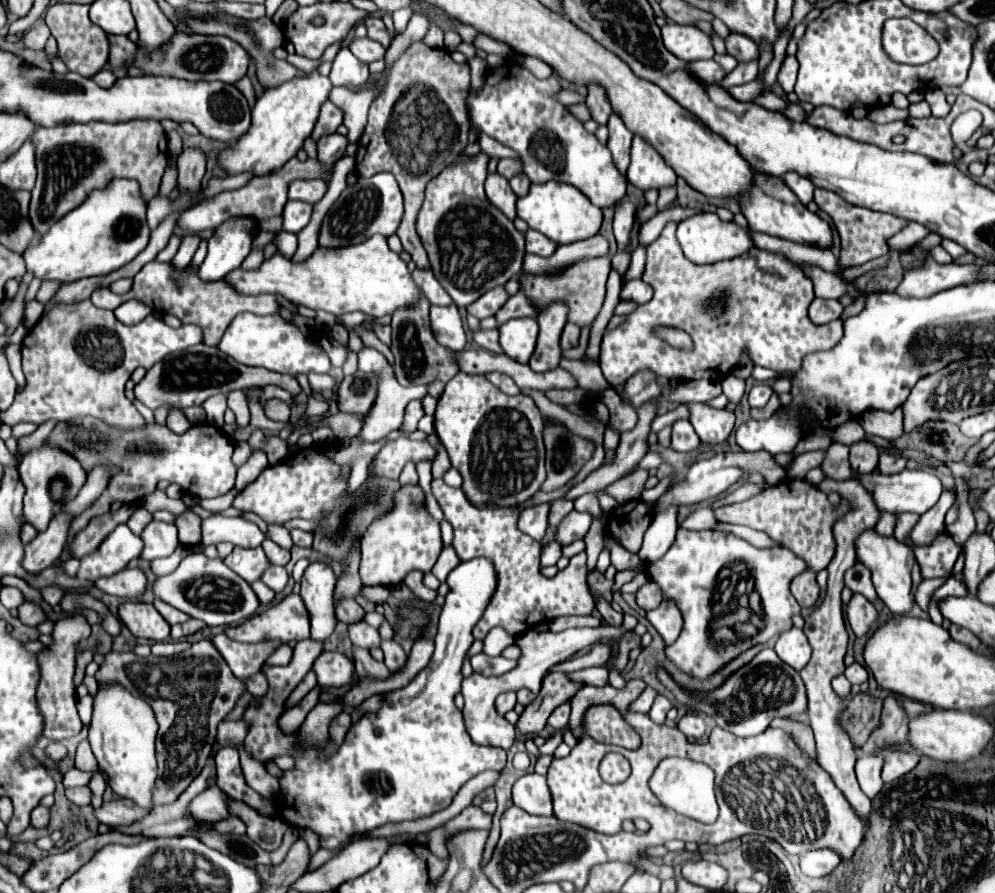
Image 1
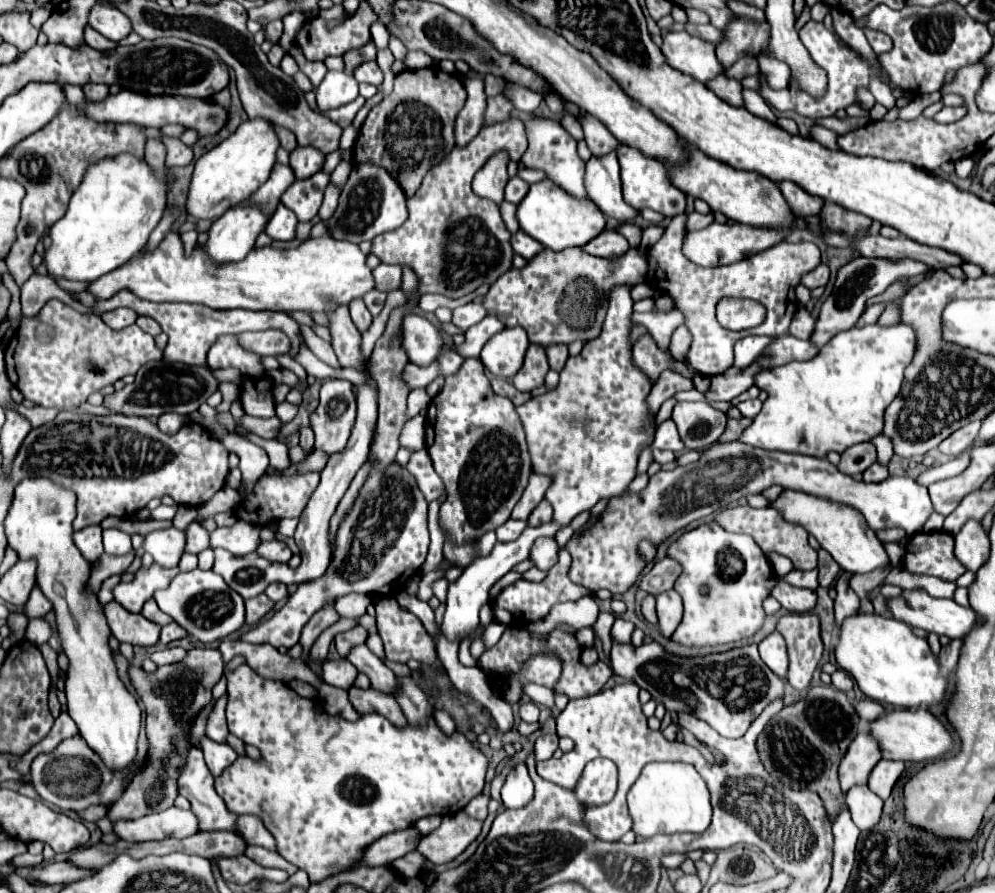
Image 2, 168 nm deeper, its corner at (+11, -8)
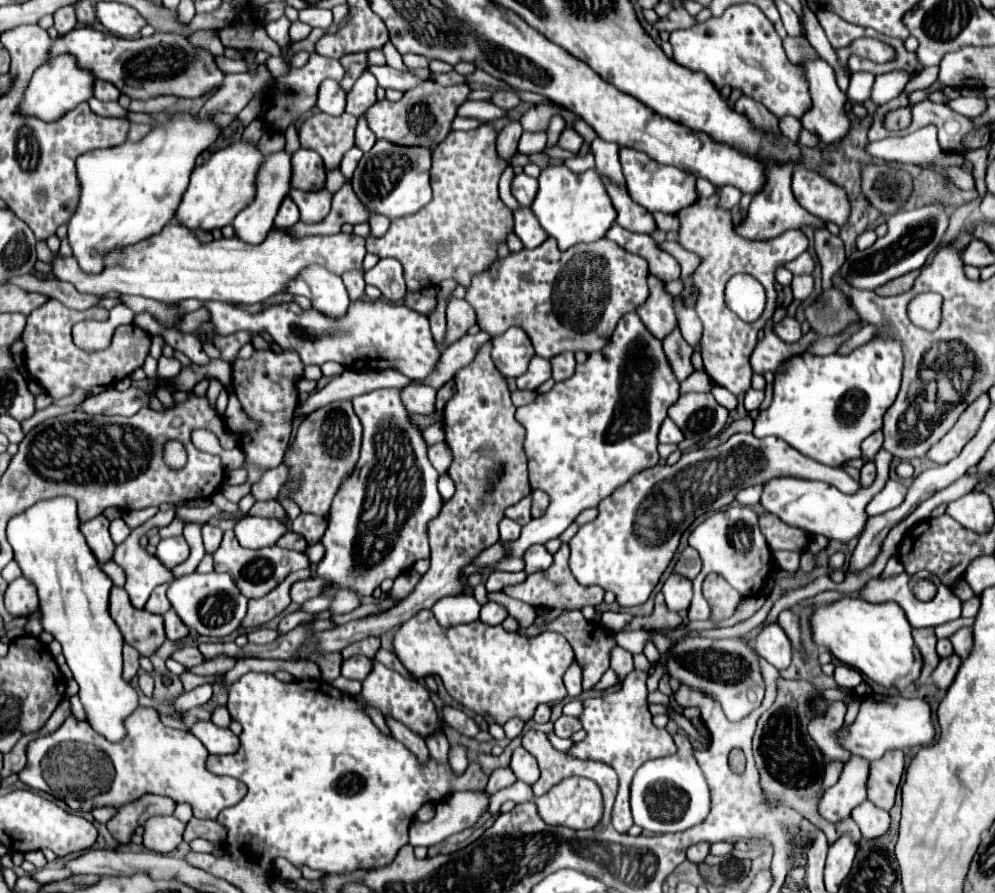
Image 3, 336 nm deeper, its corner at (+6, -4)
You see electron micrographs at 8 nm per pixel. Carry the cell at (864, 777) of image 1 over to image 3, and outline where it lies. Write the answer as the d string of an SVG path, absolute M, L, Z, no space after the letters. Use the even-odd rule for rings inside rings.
M864 801L858 807L852 809L852 819L856 821L856 825L862 831L862 837L866 839L874 839L880 837L882 833L886 833L888 825L890 825L890 817L888 811L876 807L872 801Z

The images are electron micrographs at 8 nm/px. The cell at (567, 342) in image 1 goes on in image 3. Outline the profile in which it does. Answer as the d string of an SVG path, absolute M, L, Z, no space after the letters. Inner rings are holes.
M564 351L560 355L556 355L552 361L552 379L554 381L564 381L568 377L574 375L574 353L572 351Z

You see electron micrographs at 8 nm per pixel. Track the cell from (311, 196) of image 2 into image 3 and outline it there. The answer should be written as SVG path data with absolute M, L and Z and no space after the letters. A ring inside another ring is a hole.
M292 187L288 195L298 205L300 219L306 221L306 223L322 221L328 215L328 211L330 211L332 193L326 187L318 189L318 191L300 191L300 189Z

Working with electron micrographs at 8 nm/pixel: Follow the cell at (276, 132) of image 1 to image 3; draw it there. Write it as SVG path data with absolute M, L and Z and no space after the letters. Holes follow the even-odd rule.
M238 139L228 147L216 151L204 165L196 167L190 177L190 185L176 209L178 221L188 227L196 229L202 227L206 231L222 229L228 225L250 201L256 197L256 175L264 165L266 157L260 153L258 143L250 143Z

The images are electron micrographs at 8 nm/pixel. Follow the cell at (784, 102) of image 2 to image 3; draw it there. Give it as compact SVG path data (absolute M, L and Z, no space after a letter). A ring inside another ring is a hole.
M734 5L726 9L722 17L712 17L690 29L672 31L670 43L676 63L692 71L706 73L706 77L718 89L724 85L740 87L744 95L760 101L776 117L792 115L800 119L810 107L810 95L806 81L802 81L800 65L788 63L782 39L776 35L774 25L756 5Z

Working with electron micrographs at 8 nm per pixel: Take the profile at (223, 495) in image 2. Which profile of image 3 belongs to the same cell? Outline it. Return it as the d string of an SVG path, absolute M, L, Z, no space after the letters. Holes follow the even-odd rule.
M176 535L176 537L168 537L162 539L158 543L158 551L156 557L166 565L166 567L176 567L180 563L184 563L190 555L190 547L184 539L184 535Z

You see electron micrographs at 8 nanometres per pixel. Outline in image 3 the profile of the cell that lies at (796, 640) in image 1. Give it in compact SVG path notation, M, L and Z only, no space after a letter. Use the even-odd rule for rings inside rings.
M778 623L764 625L756 637L756 651L776 669L786 669L792 661L792 647Z

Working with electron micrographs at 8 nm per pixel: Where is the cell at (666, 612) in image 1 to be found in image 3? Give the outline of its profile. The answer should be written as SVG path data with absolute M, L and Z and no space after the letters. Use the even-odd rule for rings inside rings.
M670 575L662 587L662 593L670 611L676 611L676 613L686 611L692 599L692 581L680 575Z

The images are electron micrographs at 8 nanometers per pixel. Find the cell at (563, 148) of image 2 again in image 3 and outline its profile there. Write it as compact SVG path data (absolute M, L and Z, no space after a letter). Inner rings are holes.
M564 129L560 133L560 137L558 137L556 147L562 147L562 149L572 151L572 153L578 153L578 149L582 147L582 143L584 143L584 139L574 129Z

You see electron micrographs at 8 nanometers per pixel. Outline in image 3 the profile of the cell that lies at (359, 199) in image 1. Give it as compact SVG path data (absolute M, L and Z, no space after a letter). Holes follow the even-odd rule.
M376 141L376 145L360 159L352 187L356 197L364 203L370 213L384 215L390 221L418 213L432 199L430 189L430 157L428 149L402 149L388 141Z

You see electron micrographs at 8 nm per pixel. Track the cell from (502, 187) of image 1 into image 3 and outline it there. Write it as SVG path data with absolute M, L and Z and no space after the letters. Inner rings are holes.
M518 121L508 123L500 133L498 133L498 141L496 141L496 153L502 161L510 163L512 157L518 153L518 141L522 135L522 127Z

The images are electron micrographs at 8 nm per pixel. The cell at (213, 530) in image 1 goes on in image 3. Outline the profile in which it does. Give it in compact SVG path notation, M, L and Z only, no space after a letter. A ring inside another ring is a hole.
M244 517L236 521L234 535L242 547L248 549L262 549L274 545L286 533L286 525L278 519L264 519L264 517Z

